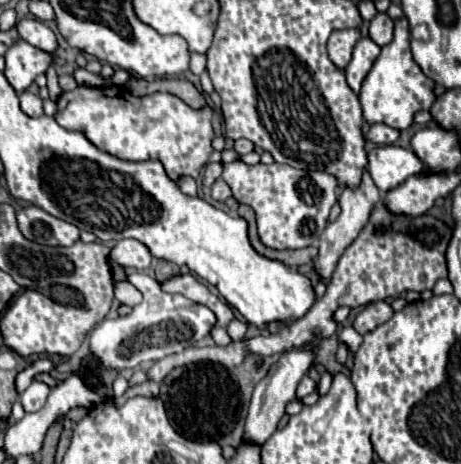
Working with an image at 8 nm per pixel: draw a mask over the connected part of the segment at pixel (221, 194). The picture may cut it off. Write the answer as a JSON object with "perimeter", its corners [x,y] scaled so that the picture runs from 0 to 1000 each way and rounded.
{"perimeter":[[[471,388],[471,392],[462,397],[462,405],[458,405],[458,422],[462,422],[466,431],[475,431],[475,435],[488,435],[488,431],[501,422],[501,405],[492,401],[492,392]]]}

